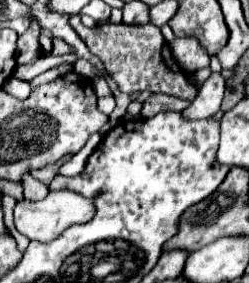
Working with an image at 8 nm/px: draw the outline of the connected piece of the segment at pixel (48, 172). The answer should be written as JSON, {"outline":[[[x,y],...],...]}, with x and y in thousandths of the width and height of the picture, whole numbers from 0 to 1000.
{"outline":[[[265,548],[265,555],[249,555],[233,576],[217,576],[217,583],[201,583],[201,590],[177,590],[177,597],[153,597],[153,604],[129,604],[129,618],[145,625],[145,633],[161,633],[169,647],[201,647],[217,625],[225,625],[225,611],[233,611],[233,597],[241,597],[241,583],[257,576],[257,569],[273,569],[289,548]]]}

